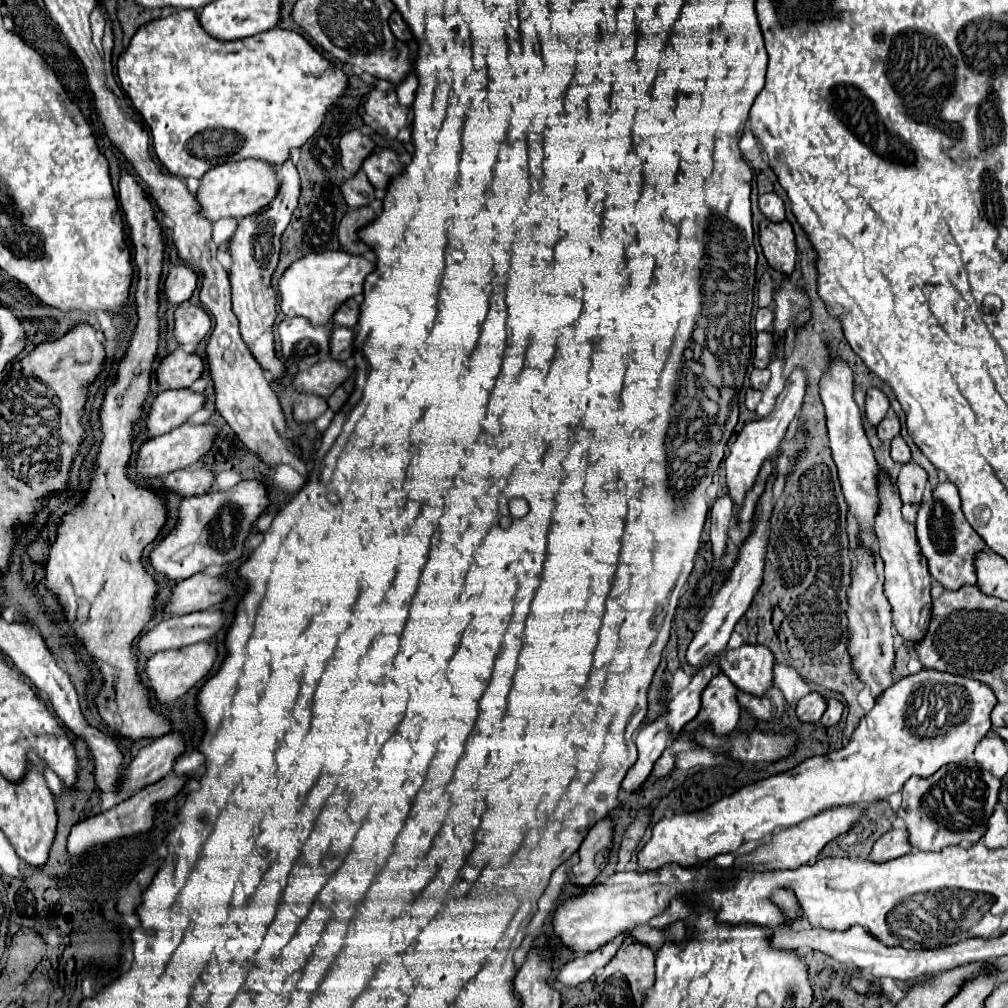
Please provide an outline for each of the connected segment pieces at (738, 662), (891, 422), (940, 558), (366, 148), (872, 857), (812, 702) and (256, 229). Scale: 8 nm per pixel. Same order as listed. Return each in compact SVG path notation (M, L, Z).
M741 645L739 649L727 651L721 659L721 671L737 685L739 691L763 697L773 687L775 657L767 647Z
M891 417L891 419L883 419L879 425L877 425L877 435L883 443L889 443L893 437L899 435L899 419L897 417Z
M941 481L939 487L931 493L931 499L919 505L915 527L921 551L929 561L929 573L935 581L939 581L945 589L959 589L961 585L977 581L973 569L973 555L985 547L985 541L975 533L969 521L965 521L965 515L961 511L961 499L953 483Z
M349 131L341 137L339 149L341 149L341 165L349 171L349 175L353 175L355 171L361 169L363 159L375 149L375 143L359 131Z
M891 829L881 839L877 839L877 843L873 845L873 849L869 853L869 861L885 863L885 861L903 857L909 851L911 851L911 847L907 843L907 831L905 829Z
M809 693L805 695L799 703L797 703L797 719L801 723L817 723L821 719L821 715L825 713L827 703L819 693Z
M289 157L283 165L277 167L277 179L281 181L281 189L277 191L277 199L273 199L265 209L243 217L229 239L229 255L231 255L231 295L233 295L233 313L241 323L241 335L247 345L251 345L253 357L259 361L263 369L267 369L273 379L283 377L285 365L275 357L275 339L273 339L273 323L277 317L277 295L271 289L271 275L279 261L279 237L291 221L293 209L297 207L299 197L299 175Z

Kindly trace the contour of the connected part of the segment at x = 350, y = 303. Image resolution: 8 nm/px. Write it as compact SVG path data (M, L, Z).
M361 295L359 297L351 297L347 299L343 305L339 305L339 309L333 315L333 323L341 325L341 327L355 327L357 325L357 313L359 313L359 305L361 305Z

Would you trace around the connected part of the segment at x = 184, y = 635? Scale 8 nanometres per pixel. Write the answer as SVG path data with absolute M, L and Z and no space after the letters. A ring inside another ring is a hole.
M219 609L169 617L155 625L151 631L143 633L137 641L137 649L145 655L153 655L163 649L181 649L187 645L195 645L199 641L207 641L221 627L223 613Z

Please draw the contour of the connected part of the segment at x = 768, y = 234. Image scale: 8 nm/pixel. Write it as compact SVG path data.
M761 221L759 225L759 241L763 247L763 253L767 257L767 263L783 273L791 275L797 263L797 245L795 235L789 221L773 223L773 221Z

